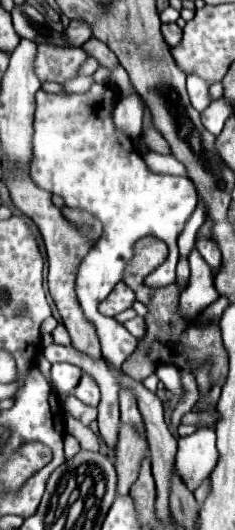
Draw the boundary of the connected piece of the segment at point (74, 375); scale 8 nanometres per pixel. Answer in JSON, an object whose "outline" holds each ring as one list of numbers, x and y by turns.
{"outline":[[59,362,59,364,53,364,51,366,51,378,53,378,53,384,55,384,55,392,57,394,69,394,75,390,75,386,79,384,79,378,81,378,81,370,73,364,65,364,65,362]]}

